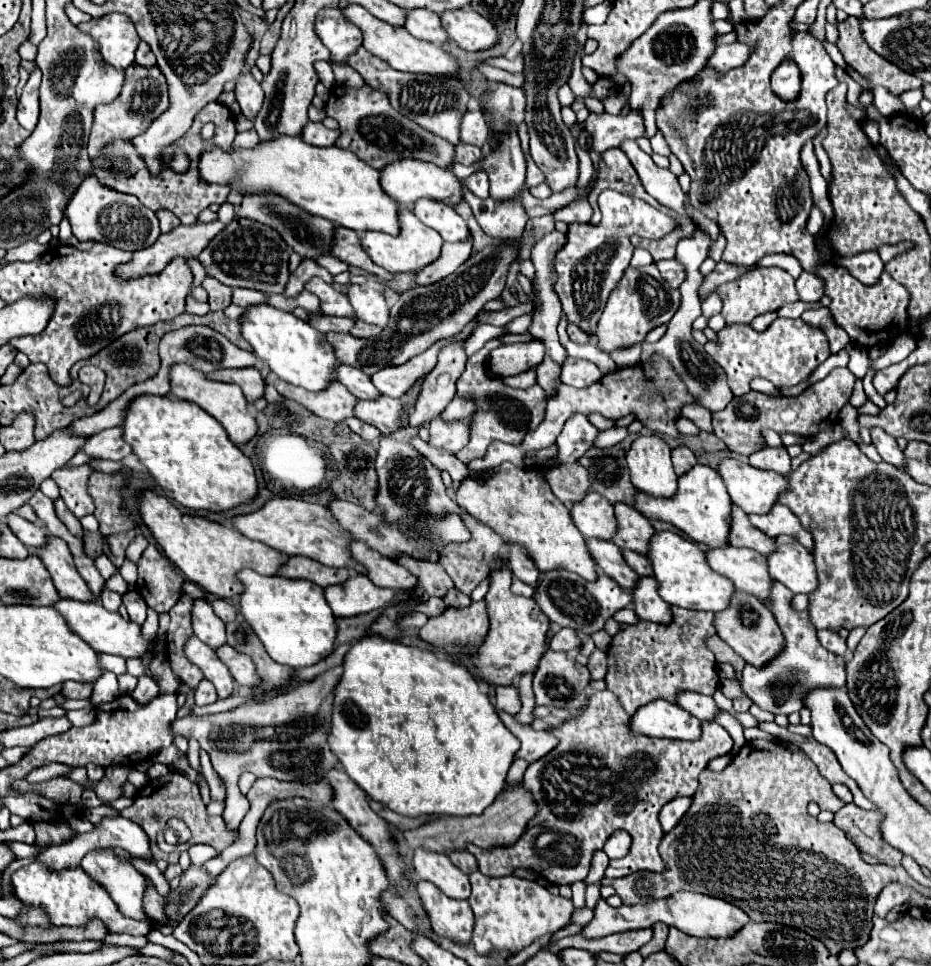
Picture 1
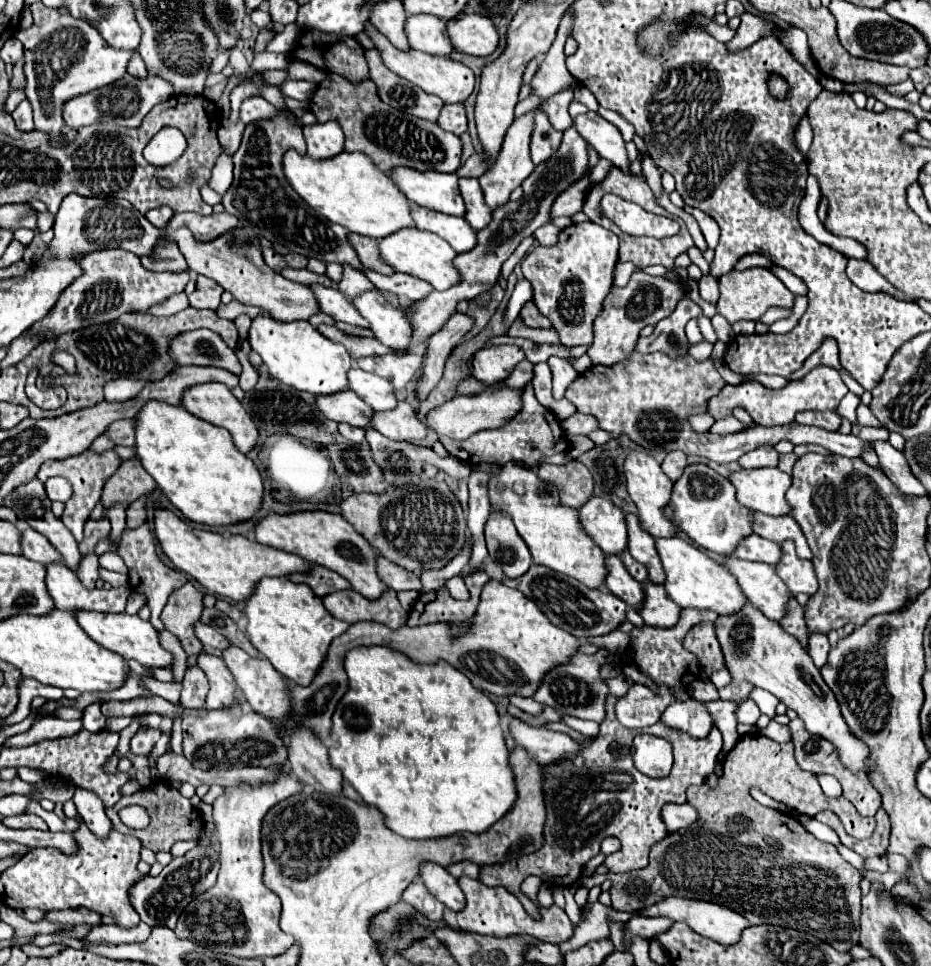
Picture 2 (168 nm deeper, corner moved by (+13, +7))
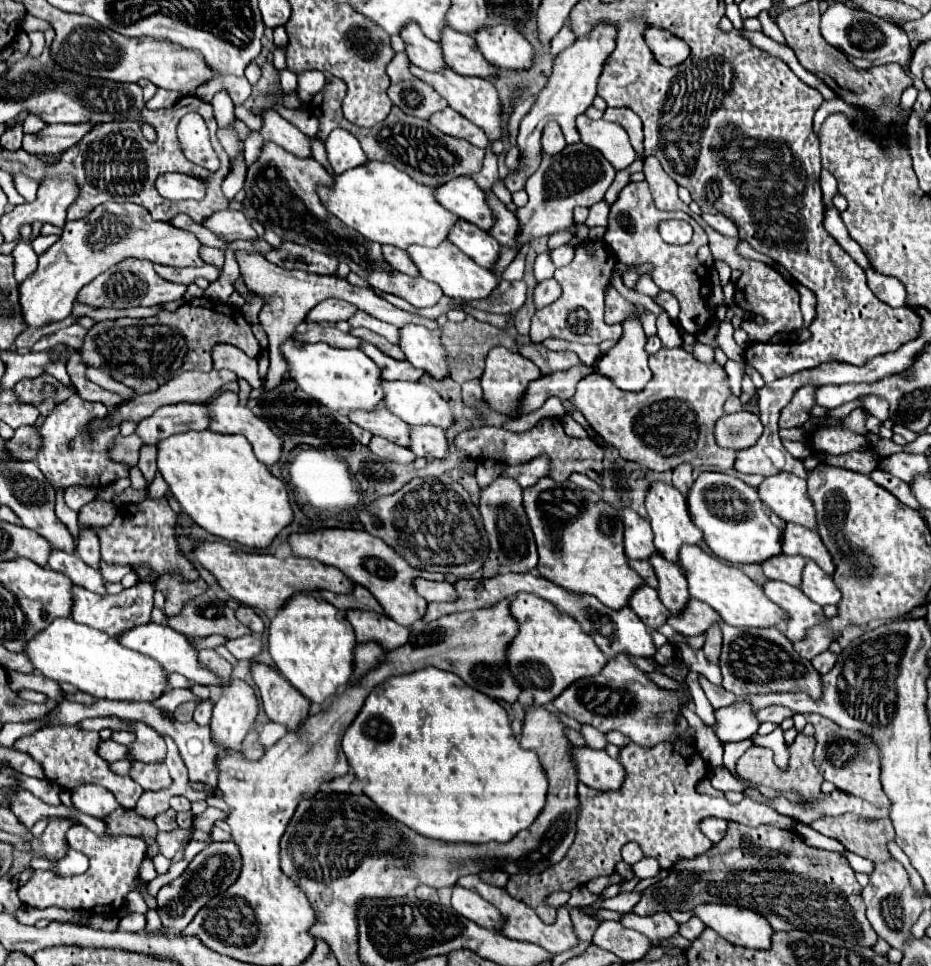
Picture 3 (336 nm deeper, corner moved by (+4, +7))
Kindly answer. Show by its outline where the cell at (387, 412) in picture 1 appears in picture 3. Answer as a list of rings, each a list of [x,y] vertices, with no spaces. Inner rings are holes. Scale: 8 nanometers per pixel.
[[[410,425],[410,449],[416,457],[444,459],[448,455],[448,441],[436,425]]]

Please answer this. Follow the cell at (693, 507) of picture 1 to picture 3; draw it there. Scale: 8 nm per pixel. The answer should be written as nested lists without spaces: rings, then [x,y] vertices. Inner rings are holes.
[[[718,471],[700,473],[688,491],[688,511],[690,511],[692,523],[704,533],[704,543],[710,547],[710,551],[728,563],[760,563],[766,557],[778,555],[782,551],[780,545],[782,545],[784,521],[774,511],[770,511],[762,505],[754,487],[746,485],[744,481],[740,481],[736,477],[730,477],[730,475],[718,473]]]

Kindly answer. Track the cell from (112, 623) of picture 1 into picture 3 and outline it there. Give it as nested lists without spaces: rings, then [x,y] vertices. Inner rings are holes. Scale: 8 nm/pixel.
[[[144,623],[144,625],[138,625],[138,627],[132,627],[124,633],[118,635],[118,643],[122,643],[124,647],[128,649],[134,649],[142,655],[148,655],[152,657],[154,661],[158,661],[166,671],[174,671],[174,673],[180,673],[184,675],[186,679],[190,679],[192,683],[200,683],[200,685],[222,685],[220,679],[216,679],[210,671],[206,671],[200,663],[198,663],[198,655],[196,651],[192,649],[192,645],[188,643],[188,637],[174,631],[172,627],[168,625],[158,625],[158,623]]]

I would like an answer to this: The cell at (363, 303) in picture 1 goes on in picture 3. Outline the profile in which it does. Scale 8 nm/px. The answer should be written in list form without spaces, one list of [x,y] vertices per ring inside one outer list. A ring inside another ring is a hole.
[[[406,323],[404,327],[400,327],[398,345],[406,355],[406,361],[410,361],[418,369],[424,369],[432,377],[440,379],[450,373],[446,363],[446,351],[440,345],[440,337],[424,325]]]

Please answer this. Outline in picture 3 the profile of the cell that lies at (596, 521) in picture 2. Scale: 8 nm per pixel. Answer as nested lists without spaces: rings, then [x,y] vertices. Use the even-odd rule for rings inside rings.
[[[622,509],[624,521],[624,553],[628,559],[648,559],[654,551],[650,523],[642,519],[634,509]]]

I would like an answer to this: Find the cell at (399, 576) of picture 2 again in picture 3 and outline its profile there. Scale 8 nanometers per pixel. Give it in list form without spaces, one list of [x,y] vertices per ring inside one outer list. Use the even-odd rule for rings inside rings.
[[[416,577],[414,589],[426,601],[454,601],[454,597],[456,597],[456,591],[454,591],[450,581],[438,583],[438,581],[428,581],[424,577]]]

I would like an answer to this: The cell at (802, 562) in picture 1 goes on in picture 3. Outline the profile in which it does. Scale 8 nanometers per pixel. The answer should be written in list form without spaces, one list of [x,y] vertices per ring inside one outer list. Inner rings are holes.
[[[806,559],[804,571],[802,571],[802,583],[800,589],[814,599],[818,605],[836,605],[840,601],[840,591],[834,585],[832,577],[826,575],[814,561]]]

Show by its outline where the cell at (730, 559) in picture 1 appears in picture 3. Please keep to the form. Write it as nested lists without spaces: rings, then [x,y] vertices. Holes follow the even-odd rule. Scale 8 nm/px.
[[[766,579],[762,585],[766,597],[774,601],[784,613],[786,613],[786,623],[784,623],[784,635],[794,643],[800,641],[806,635],[808,627],[820,625],[826,617],[822,613],[822,607],[808,599],[802,589],[788,585],[784,581],[776,579]]]

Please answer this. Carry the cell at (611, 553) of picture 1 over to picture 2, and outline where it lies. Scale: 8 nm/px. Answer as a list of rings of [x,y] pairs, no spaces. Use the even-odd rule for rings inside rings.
[[[607,555],[607,569],[609,569],[609,575],[605,579],[605,587],[617,595],[621,601],[625,601],[631,609],[641,609],[641,597],[645,597],[645,593],[641,593],[641,585],[627,573],[625,565],[617,559],[617,557],[611,557]]]

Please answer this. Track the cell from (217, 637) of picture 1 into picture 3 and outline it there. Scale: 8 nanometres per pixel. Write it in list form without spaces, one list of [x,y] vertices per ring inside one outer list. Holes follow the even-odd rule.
[[[250,635],[250,637],[238,637],[238,639],[228,639],[224,645],[226,645],[226,649],[228,649],[236,659],[246,659],[246,661],[256,659],[256,655],[258,655],[260,649],[262,649],[260,639],[256,639],[254,635]]]

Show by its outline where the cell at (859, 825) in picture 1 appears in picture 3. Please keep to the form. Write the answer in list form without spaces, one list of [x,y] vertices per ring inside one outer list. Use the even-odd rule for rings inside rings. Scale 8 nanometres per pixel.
[[[846,813],[840,817],[820,817],[812,825],[818,833],[838,839],[848,851],[862,855],[870,861],[890,861],[888,843],[894,841],[894,827],[890,819],[862,819]]]

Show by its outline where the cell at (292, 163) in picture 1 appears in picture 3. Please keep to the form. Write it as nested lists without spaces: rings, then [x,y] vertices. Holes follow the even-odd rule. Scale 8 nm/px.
[[[368,161],[366,165],[358,165],[340,175],[332,175],[332,185],[318,185],[316,191],[322,199],[322,205],[344,225],[370,241],[388,243],[400,249],[406,249],[406,245],[412,243],[424,247],[442,243],[450,231],[450,225],[454,225],[458,219],[442,205],[438,205],[430,187],[416,183],[394,165],[382,161]]]

